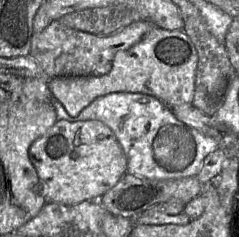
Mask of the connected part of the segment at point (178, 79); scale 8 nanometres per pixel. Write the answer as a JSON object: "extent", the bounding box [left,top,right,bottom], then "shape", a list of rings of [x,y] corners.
{"extent":[48,27,198,117],"shape":[[[155,27],[139,43],[119,51],[106,75],[81,77],[55,77],[48,81],[53,99],[59,101],[72,117],[95,99],[118,92],[143,93],[159,99],[169,107],[192,104],[198,53],[195,45],[183,30],[166,30]]]}

